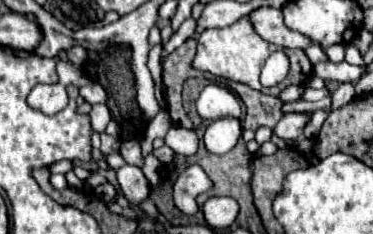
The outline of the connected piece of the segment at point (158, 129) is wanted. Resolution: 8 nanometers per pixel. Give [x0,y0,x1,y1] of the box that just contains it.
[141,111,171,157]

